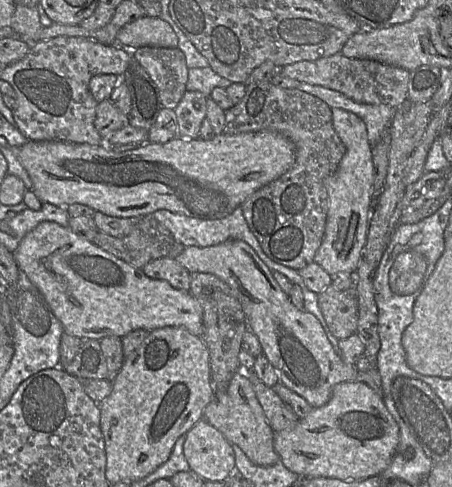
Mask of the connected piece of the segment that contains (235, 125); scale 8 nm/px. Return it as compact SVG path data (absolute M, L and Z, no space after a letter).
M264 81L247 85L245 96L225 111L224 134L272 131L284 135L295 145L296 157L292 166L282 176L254 192L241 205L248 227L265 254L273 261L295 270L312 263L321 245L329 204L323 181L336 170L346 152L345 145L333 128L331 110L328 104L310 93L297 88L274 86L270 81Z

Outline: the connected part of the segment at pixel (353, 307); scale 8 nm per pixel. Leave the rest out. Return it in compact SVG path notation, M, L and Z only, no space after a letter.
M328 286L318 294L318 305L330 333L339 340L357 333L357 299L346 291Z

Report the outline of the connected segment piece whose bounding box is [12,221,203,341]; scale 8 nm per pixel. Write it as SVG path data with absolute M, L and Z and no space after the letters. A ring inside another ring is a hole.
M43 221L29 231L12 252L19 270L38 288L64 332L84 340L105 337L125 337L134 330L151 332L163 327L182 327L196 336L202 336L202 309L189 291L179 290L166 280L152 279L142 269L102 250L92 242L75 234L68 226Z

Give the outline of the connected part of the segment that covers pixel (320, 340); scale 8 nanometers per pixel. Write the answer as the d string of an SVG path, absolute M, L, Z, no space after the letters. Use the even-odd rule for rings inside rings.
M230 240L215 246L188 246L175 258L192 273L210 273L223 280L238 299L249 329L257 336L262 353L274 367L279 383L303 397L313 408L324 406L332 388L342 382L358 381L355 366L342 361L327 338L319 320L298 310L251 246Z

